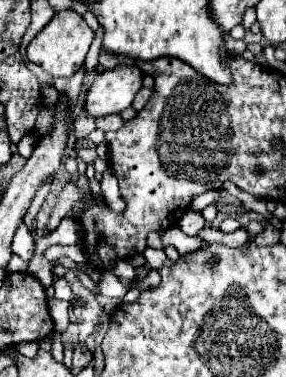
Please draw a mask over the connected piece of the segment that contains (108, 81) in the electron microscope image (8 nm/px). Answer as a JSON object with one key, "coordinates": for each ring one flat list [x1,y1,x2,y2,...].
{"coordinates":[[118,64,112,70,100,72,96,76,96,80,92,82,88,94,86,94,86,104,84,106,86,106,88,116,102,118,102,116,108,116,108,114,120,114,122,110,126,110,132,104,140,86,142,86,142,72,134,64]]}

